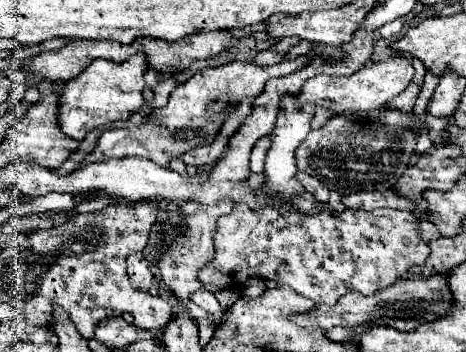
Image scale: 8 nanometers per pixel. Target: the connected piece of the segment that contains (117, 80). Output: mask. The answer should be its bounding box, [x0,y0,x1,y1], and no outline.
[60,54,148,140]

